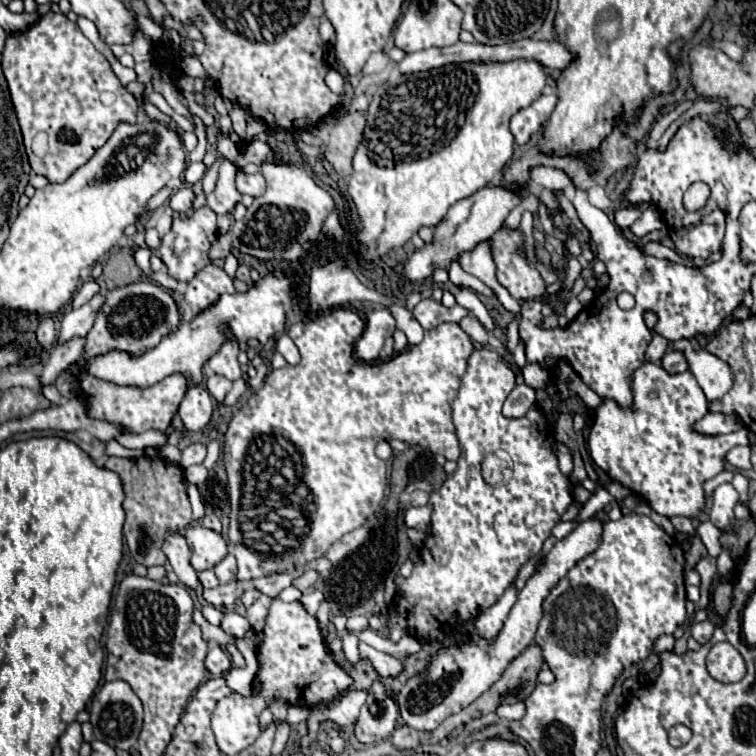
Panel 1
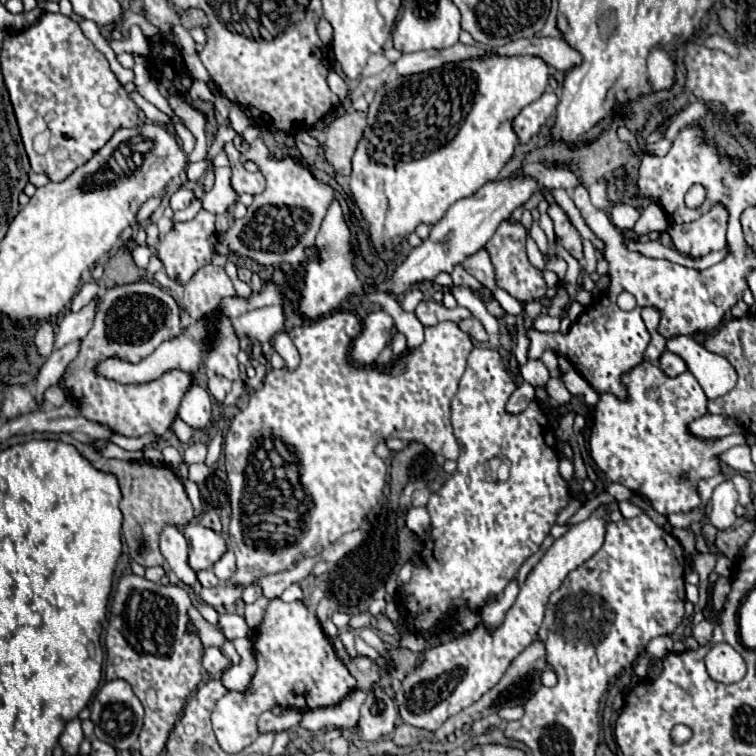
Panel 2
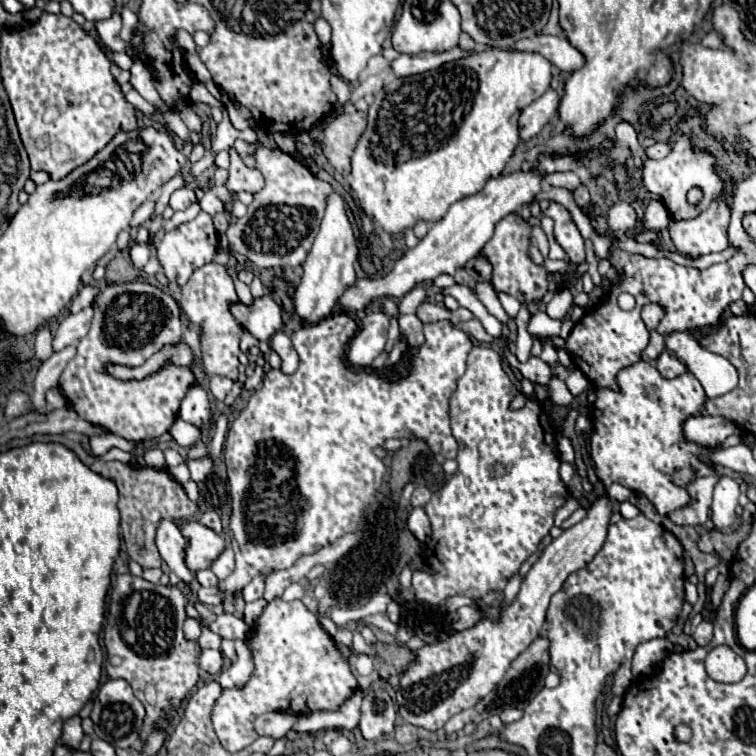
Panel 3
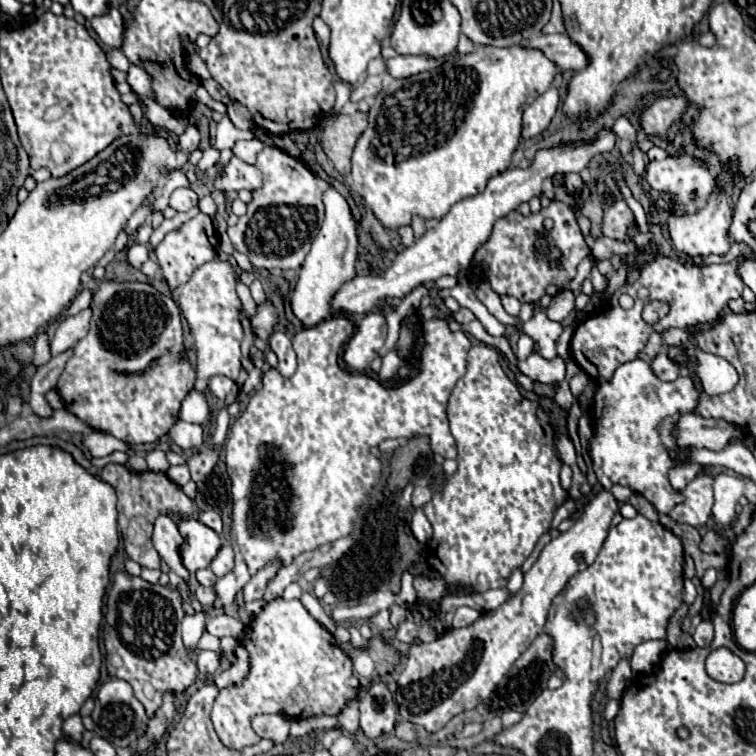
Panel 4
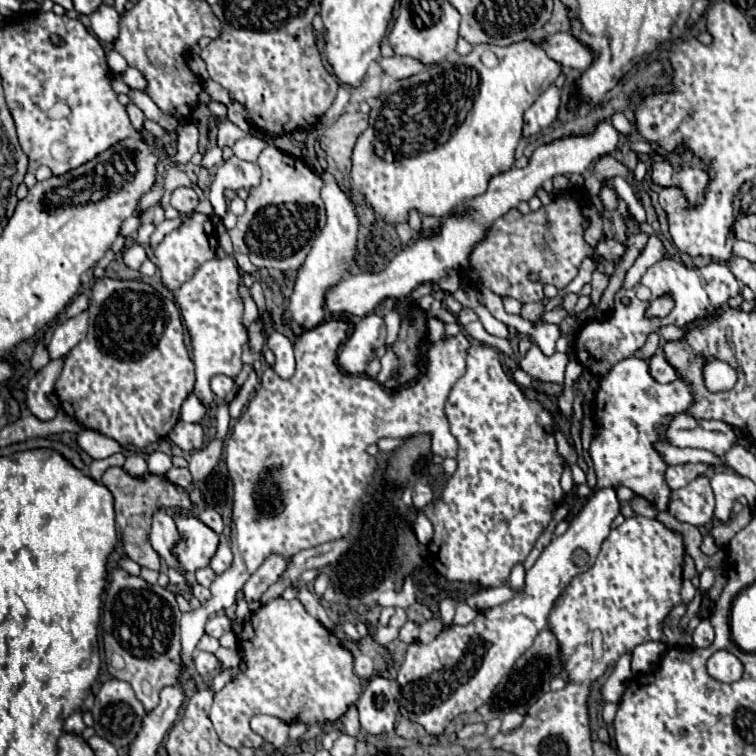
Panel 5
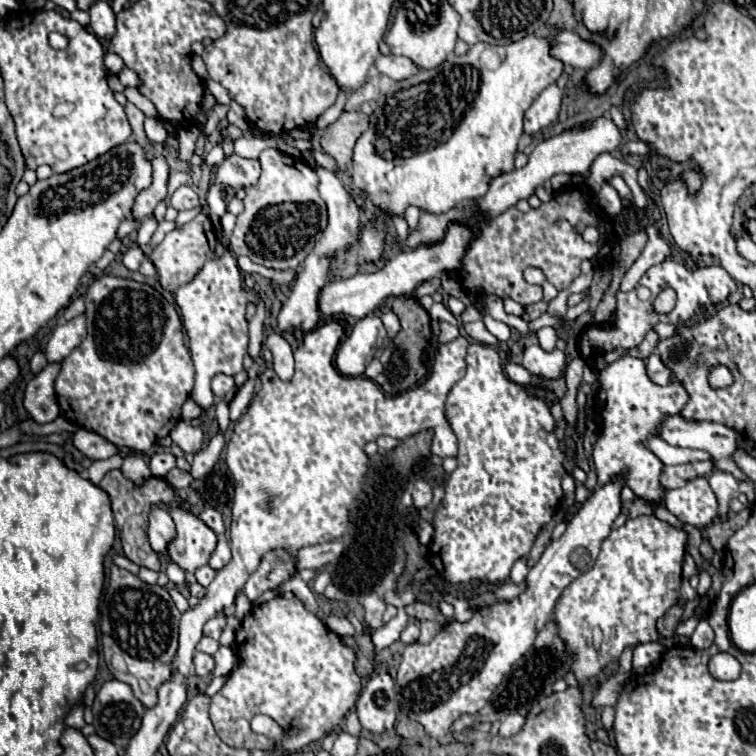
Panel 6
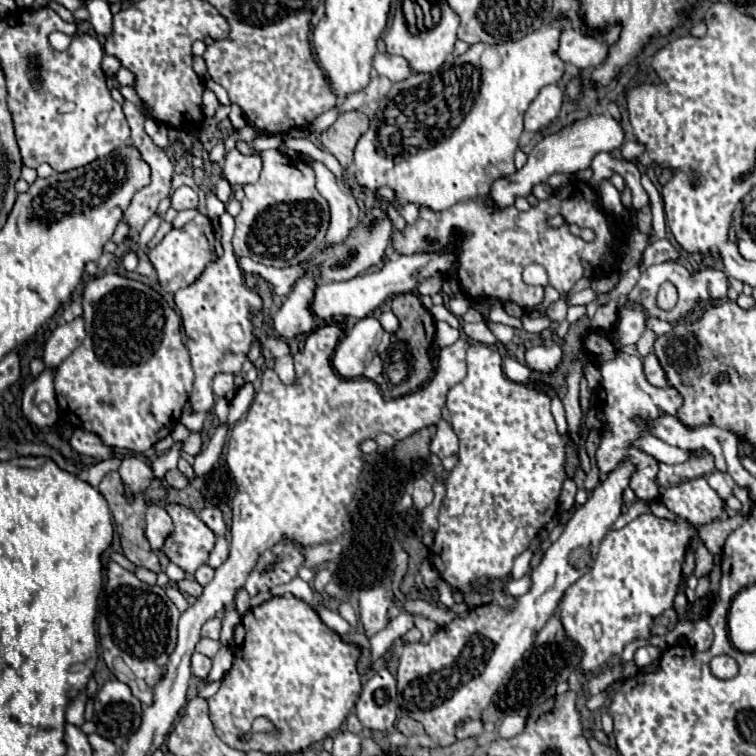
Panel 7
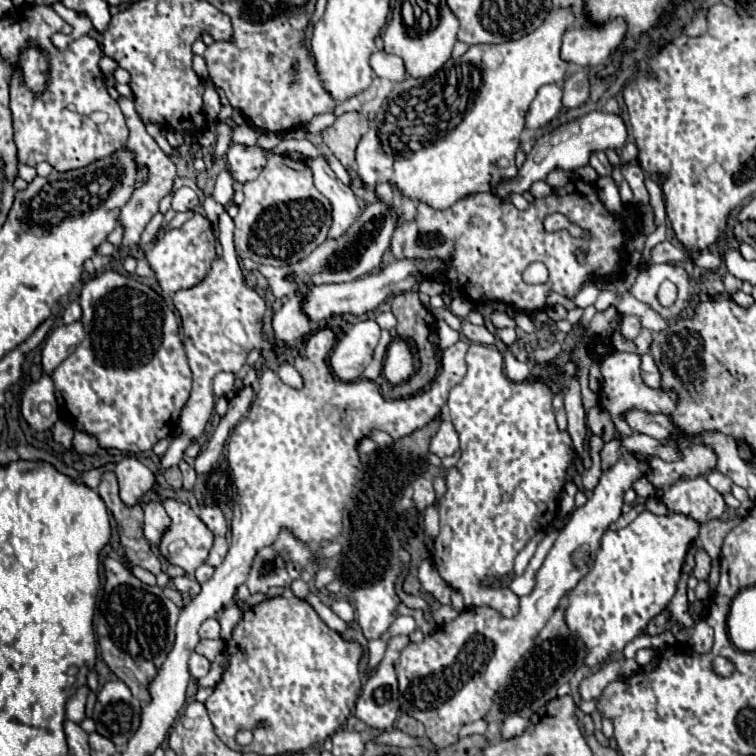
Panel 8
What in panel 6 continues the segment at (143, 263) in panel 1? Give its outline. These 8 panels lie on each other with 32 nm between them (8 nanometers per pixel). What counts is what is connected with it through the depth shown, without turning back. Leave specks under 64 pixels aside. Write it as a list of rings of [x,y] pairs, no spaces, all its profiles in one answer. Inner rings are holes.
[[[130,248],[130,250],[126,250],[126,254],[124,254],[124,266],[126,266],[128,270],[138,270],[142,258],[144,258],[144,254],[142,254],[140,248]]]

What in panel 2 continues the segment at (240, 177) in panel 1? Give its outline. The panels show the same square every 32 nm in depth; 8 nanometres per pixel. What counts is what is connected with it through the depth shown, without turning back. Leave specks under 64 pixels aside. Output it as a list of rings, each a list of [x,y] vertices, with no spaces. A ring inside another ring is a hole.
[[[226,144],[224,152],[228,154],[230,160],[230,170],[232,170],[232,188],[240,194],[240,192],[248,192],[248,194],[260,194],[264,190],[264,176],[260,172],[248,172],[240,160],[240,152],[234,148],[234,144]]]

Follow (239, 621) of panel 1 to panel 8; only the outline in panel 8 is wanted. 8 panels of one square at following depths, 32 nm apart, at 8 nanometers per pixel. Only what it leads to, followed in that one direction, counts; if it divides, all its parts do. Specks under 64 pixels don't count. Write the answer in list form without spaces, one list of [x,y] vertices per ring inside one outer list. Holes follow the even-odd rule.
[[[214,618],[204,620],[202,626],[200,626],[200,630],[198,630],[200,638],[218,638],[218,634],[220,634],[220,624]]]

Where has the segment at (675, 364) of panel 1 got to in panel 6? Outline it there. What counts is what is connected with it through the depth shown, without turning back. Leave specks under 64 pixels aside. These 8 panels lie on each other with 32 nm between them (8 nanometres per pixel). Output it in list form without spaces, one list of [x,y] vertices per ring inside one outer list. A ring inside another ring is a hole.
[[[656,352],[650,354],[644,362],[646,362],[646,374],[648,374],[648,378],[650,378],[654,384],[666,386],[666,384],[670,382],[668,368],[664,368],[664,364],[660,362],[660,356],[656,356]]]

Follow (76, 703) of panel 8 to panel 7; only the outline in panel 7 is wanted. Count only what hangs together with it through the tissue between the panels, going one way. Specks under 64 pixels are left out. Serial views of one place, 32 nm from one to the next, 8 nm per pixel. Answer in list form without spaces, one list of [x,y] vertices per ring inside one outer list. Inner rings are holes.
[[[80,690],[74,700],[70,700],[66,710],[66,722],[82,726],[84,722],[84,704],[86,704],[86,690]]]

